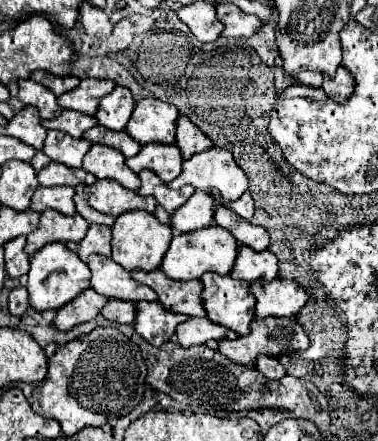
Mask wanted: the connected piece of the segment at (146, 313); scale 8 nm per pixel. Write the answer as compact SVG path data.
M158 301L136 303L134 329L138 335L142 335L152 345L160 347L162 343L166 343L174 335L178 323L182 321L186 321L184 315L170 313Z

